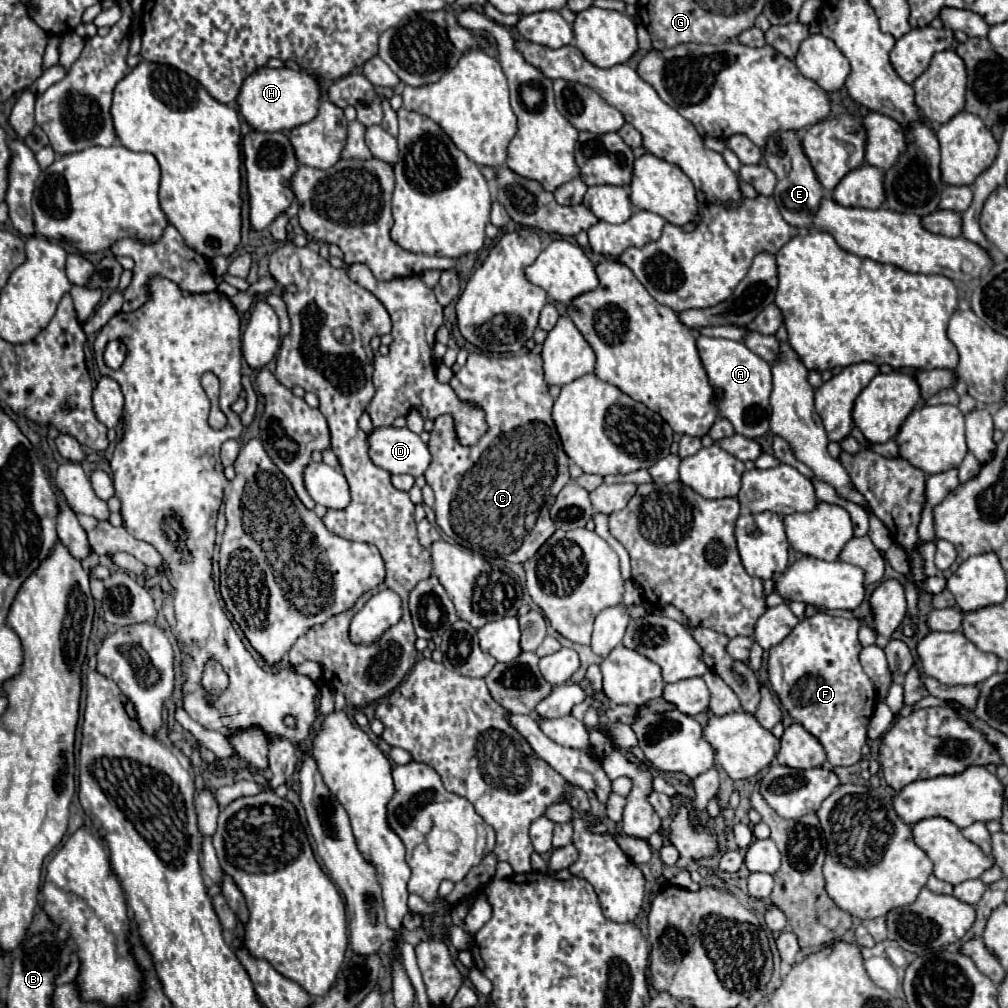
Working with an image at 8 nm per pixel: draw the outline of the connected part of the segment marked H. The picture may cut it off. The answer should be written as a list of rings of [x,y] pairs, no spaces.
[[[261,67],[249,79],[245,79],[241,87],[241,95],[237,97],[239,111],[247,119],[247,123],[257,131],[289,131],[297,125],[309,123],[321,105],[321,85],[315,75],[305,69],[269,69]]]

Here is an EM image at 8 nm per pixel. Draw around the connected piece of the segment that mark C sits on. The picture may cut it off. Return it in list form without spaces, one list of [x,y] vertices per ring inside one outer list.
[[[527,351],[525,355],[485,355],[471,353],[467,363],[451,377],[453,391],[463,403],[479,405],[485,411],[487,433],[475,445],[461,445],[455,433],[453,415],[435,419],[429,439],[433,461],[427,469],[427,485],[435,491],[437,525],[459,545],[485,555],[487,559],[505,559],[511,563],[525,563],[535,557],[537,549],[555,533],[549,509],[557,493],[571,481],[567,469],[557,467],[557,449],[561,447],[551,409],[553,397],[543,379],[543,359]]]

